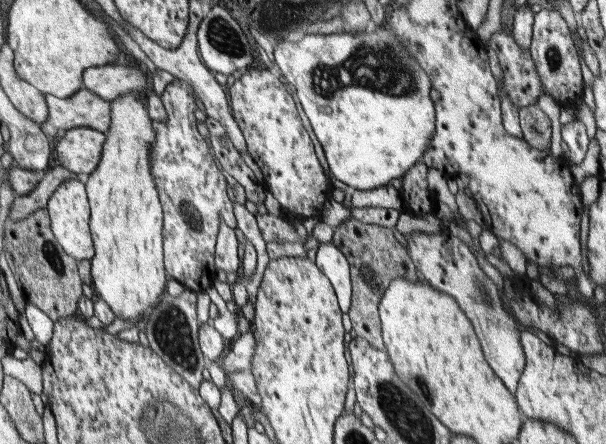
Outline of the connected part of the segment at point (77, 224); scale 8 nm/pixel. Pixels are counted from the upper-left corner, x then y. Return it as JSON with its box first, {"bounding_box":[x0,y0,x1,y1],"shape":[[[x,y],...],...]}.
{"bounding_box":[44,178,94,260],"shape":[[[66,178],[54,194],[48,198],[48,204],[44,206],[50,216],[50,230],[56,238],[56,242],[62,246],[62,250],[80,260],[92,260],[94,258],[94,242],[92,242],[92,232],[90,232],[90,202],[86,194],[86,186],[78,178]]]}

